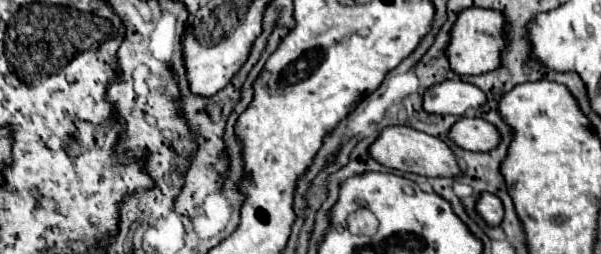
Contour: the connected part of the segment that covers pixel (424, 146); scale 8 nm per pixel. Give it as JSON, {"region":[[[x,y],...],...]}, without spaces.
{"region":[[[409,126],[385,128],[369,152],[379,164],[383,164],[387,168],[401,170],[401,172],[413,172],[413,174],[429,176],[429,178],[459,178],[459,176],[463,176],[463,168],[459,168],[459,160],[455,160],[455,154],[443,140],[429,136],[425,132],[413,130]]]}

